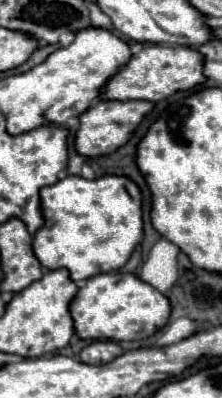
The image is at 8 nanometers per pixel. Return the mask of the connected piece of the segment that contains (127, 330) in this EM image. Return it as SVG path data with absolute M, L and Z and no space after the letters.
M107 272L87 278L71 302L75 332L83 340L145 340L167 324L169 314L169 298L133 272Z

